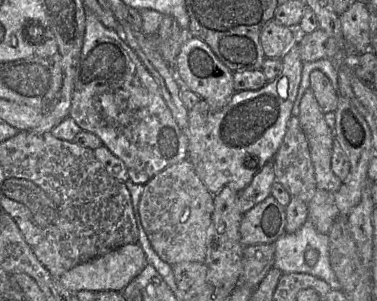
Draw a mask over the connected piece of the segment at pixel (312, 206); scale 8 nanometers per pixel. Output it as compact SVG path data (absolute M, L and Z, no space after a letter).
M317 188L313 198L308 203L308 213L308 219L316 230L329 234L334 221L340 215L334 193Z

